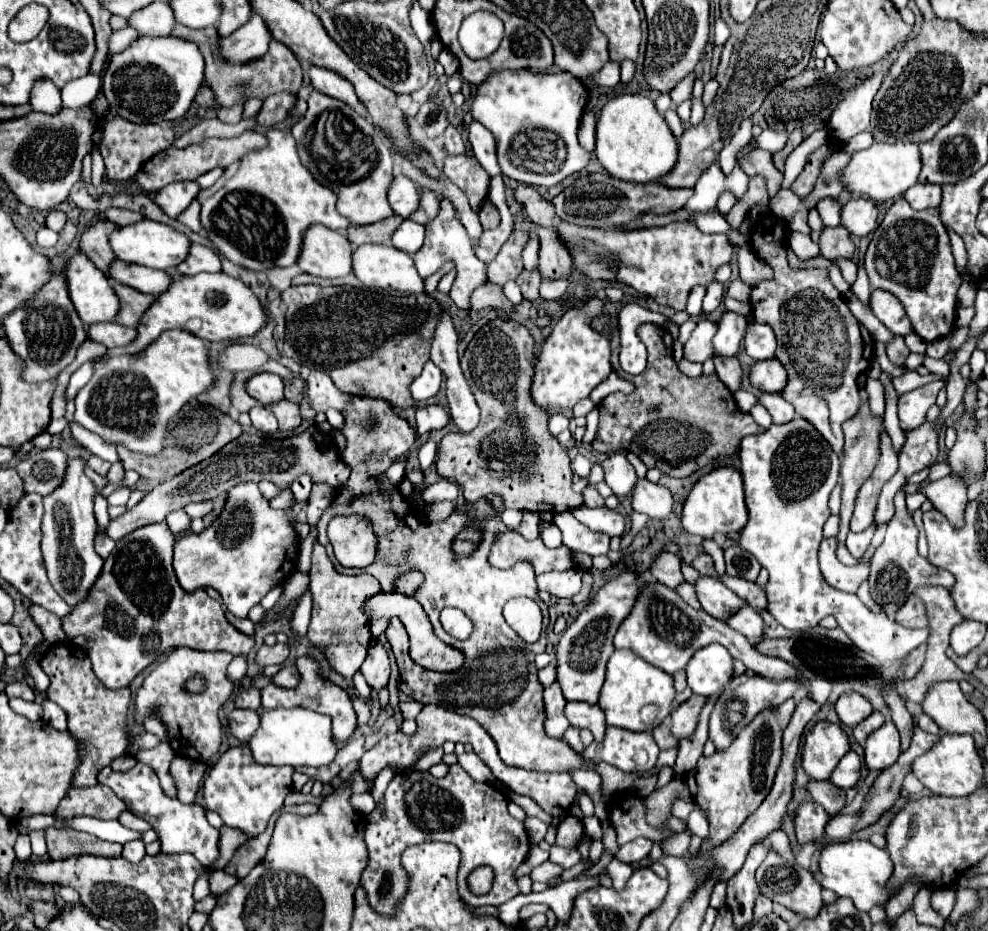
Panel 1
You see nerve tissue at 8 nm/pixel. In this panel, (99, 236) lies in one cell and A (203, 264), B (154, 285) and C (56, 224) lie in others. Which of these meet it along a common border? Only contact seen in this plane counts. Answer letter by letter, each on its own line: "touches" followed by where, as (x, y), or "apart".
A: apart
B: touches (108, 264)
C: apart

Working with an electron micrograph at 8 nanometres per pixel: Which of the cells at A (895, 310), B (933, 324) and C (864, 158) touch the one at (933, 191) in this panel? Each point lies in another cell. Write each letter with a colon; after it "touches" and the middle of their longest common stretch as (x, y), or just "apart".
A: apart
B: touches (915, 209)
C: touches (909, 187)

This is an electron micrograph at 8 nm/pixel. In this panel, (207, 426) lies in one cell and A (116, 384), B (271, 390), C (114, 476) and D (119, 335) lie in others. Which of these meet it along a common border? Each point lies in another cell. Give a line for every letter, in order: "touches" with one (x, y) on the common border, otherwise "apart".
A: touches (145, 453)
B: apart
C: touches (122, 465)
D: apart

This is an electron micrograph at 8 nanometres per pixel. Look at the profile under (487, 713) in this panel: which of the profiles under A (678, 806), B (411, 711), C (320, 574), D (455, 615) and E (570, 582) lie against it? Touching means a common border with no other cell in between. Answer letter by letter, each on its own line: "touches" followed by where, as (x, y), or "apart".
A: apart
B: touches (418, 701)
C: touches (332, 562)
D: touches (449, 633)
E: touches (536, 583)

